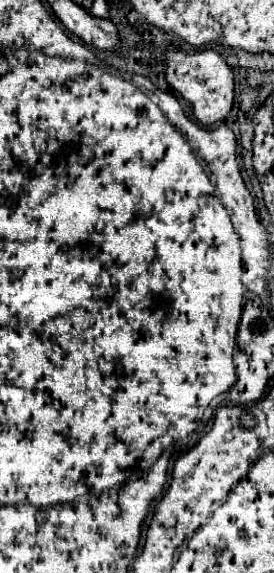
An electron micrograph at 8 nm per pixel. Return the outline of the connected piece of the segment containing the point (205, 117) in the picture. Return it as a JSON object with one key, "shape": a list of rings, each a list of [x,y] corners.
{"shape":[[[172,47],[166,53],[166,63],[168,63],[168,71],[166,71],[168,83],[186,99],[194,117],[202,125],[206,127],[216,125],[230,115],[234,105],[234,75],[228,63],[216,51],[200,51],[194,55],[184,55],[178,53],[176,47]]]}

